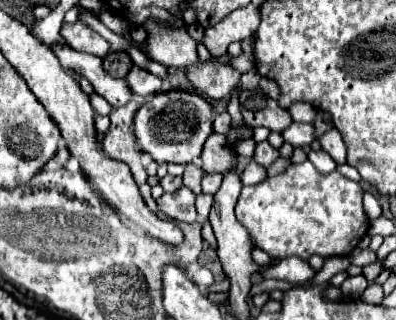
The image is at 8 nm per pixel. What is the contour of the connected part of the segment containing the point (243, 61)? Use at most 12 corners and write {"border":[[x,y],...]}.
{"border":[[241,53],[231,59],[237,71],[247,73],[253,67],[253,55]]}

